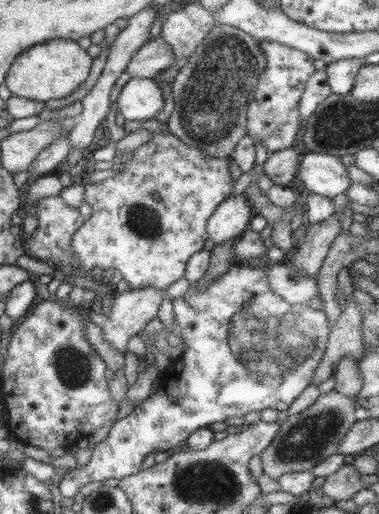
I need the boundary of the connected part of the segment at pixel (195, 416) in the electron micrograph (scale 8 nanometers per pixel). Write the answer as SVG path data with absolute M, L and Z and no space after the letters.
M255 260L253 264L249 264L248 266L233 262L228 266L228 270L226 270L224 274L220 274L216 280L212 280L211 284L208 284L204 290L195 290L193 283L182 296L171 300L173 313L175 314L174 319L180 327L181 338L186 343L186 350L181 352L181 355L170 363L167 372L160 376L161 383L155 386L155 389L151 392L149 397L135 407L128 416L124 416L121 420L114 421L104 440L91 445L92 453L90 461L79 470L72 469L70 472L64 474L57 486L62 497L73 497L78 492L81 492L80 489L83 485L91 482L100 482L111 478L120 481L126 476L139 472L141 470L140 465L142 461L152 450L165 451L169 448L174 448L174 446L182 444L182 442L186 440L186 436L194 432L196 428L206 428L213 422L222 422L234 417L244 417L247 413L260 413L262 410L266 409L274 409L279 413L286 411L292 405L292 402L309 386L310 380L314 376L316 366L320 363L326 347L327 335L329 334L329 323L322 309L312 310L308 303L290 305L283 298L280 298L278 294L274 294L274 292L268 288L268 276L266 276L266 271L268 271L268 263L263 261Z

